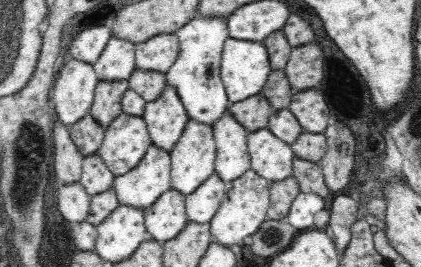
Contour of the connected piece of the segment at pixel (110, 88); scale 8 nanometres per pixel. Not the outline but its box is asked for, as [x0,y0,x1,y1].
[90,82,129,129]

